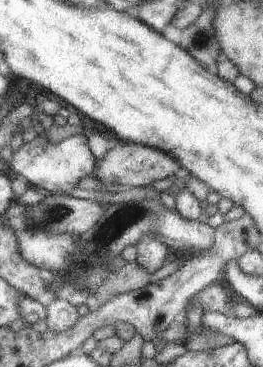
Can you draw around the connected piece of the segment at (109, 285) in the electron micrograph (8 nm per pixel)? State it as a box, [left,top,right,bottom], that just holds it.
[92,260,153,303]

